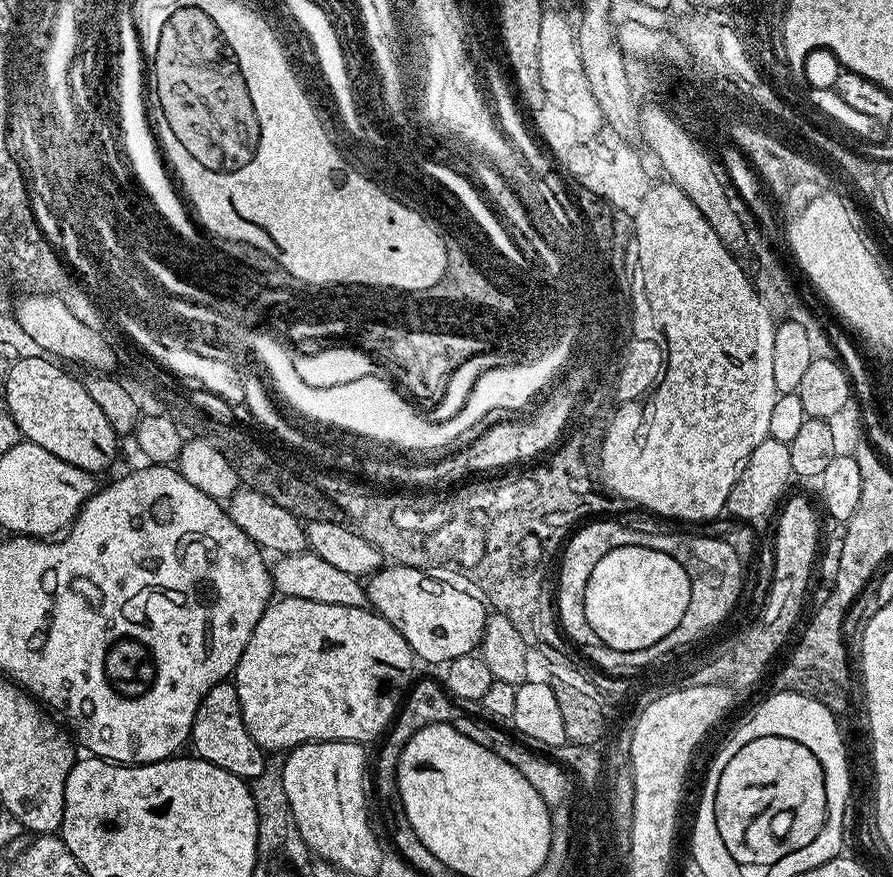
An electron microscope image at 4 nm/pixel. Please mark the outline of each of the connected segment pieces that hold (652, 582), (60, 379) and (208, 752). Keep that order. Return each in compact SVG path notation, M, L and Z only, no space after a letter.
M618 546L618 550L610 550L610 554L594 566L590 582L586 582L586 622L590 622L590 630L594 630L601 645L618 651L646 650L673 635L675 628L685 623L691 593L692 583L687 570L670 558L670 554L662 554L662 550L646 550L646 546Z
M21 355L16 361L17 364L9 370L8 377L4 380L2 399L8 403L8 409L21 437L29 444L42 446L42 450L50 450L50 454L62 458L62 462L78 466L83 472L99 474L106 471L116 460L118 437L110 422L106 422L102 406L97 406L83 383L79 379L76 381L74 377L67 376L59 368L59 363L52 360L42 361L41 358L28 355Z
M232 682L214 685L202 698L194 714L190 744L196 747L194 752L199 759L222 766L222 770L245 782L257 778L265 766L266 753L258 746L258 742L254 742L254 738L250 738L250 730L246 730L242 706L238 702L238 690Z

